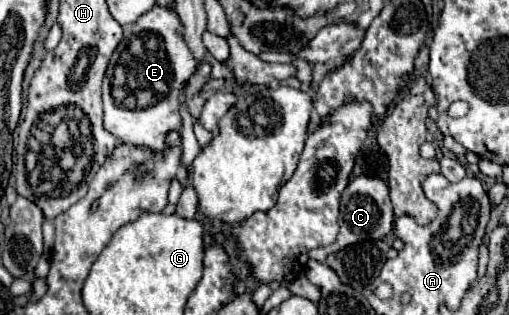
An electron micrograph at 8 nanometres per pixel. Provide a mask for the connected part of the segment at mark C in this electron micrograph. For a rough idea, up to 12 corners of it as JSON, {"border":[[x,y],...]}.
{"border":[[352,178],[342,194],[336,242],[312,250],[328,254],[392,232],[388,184]]}

